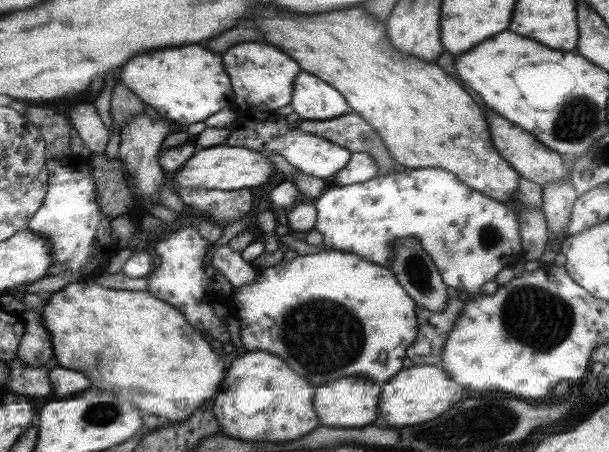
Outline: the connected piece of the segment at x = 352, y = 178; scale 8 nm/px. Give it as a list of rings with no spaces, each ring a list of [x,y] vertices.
[[[353,153],[350,164],[332,178],[329,186],[361,184],[377,177],[378,166],[368,153]]]

